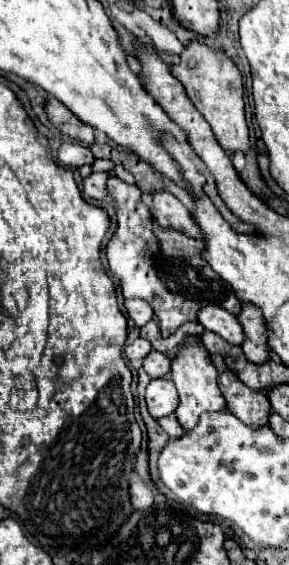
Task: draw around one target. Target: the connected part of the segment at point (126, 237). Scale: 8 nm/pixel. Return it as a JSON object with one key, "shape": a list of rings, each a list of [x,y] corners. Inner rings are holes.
{"shape":[[[110,176],[108,184],[106,184],[106,190],[114,200],[114,210],[116,210],[116,218],[118,218],[118,230],[116,230],[116,234],[112,236],[112,240],[106,248],[106,258],[108,258],[110,272],[118,280],[124,298],[142,298],[152,306],[154,314],[160,320],[162,336],[166,338],[178,326],[182,326],[184,322],[196,320],[196,312],[198,312],[200,304],[170,292],[160,282],[160,278],[156,276],[156,270],[152,268],[152,254],[156,252],[158,244],[156,244],[156,236],[152,234],[152,214],[150,214],[148,204],[142,200],[140,188],[134,186],[134,184],[132,186],[124,184],[116,176]]]}

